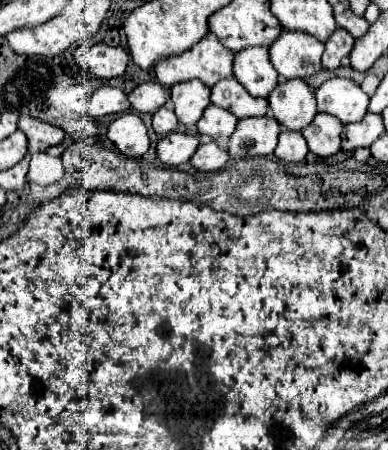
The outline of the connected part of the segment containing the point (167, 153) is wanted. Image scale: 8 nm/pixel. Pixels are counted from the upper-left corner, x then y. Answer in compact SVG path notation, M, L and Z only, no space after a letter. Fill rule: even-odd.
M172 132L160 140L156 152L162 164L178 166L178 164L188 162L198 146L200 146L198 136L192 136L186 132Z

